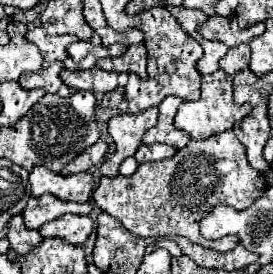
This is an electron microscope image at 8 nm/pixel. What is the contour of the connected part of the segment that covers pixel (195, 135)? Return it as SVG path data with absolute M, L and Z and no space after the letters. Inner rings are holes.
M218 69L212 75L202 75L202 95L198 101L184 101L182 107L178 107L174 125L190 135L190 139L208 139L216 133L232 129L238 121L242 121L252 107L248 103L236 105L232 99L232 77L226 75L222 69Z

